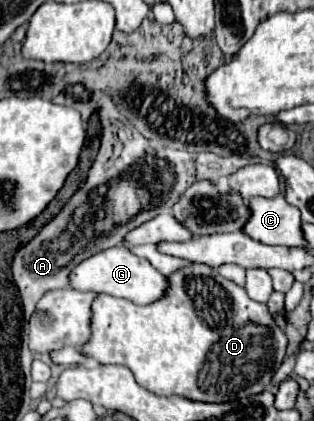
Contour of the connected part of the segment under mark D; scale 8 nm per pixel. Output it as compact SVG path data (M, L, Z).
M190 264L186 270L178 270L168 278L170 278L170 290L166 292L166 298L162 298L158 302L152 302L148 306L136 306L134 302L124 300L124 298L98 294L98 298L92 304L92 338L82 348L82 352L88 358L92 358L92 360L96 360L100 364L124 364L124 366L128 366L132 370L136 382L142 388L146 388L148 392L156 394L156 396L182 396L182 398L188 398L188 400L194 400L194 402L224 404L224 402L234 402L234 400L240 400L240 398L246 398L246 396L252 396L252 394L260 394L270 384L274 372L282 364L282 360L286 356L286 344L288 344L288 340L284 336L284 330L280 326L274 326L274 320L270 318L266 306L260 304L260 302L250 300L244 288L240 288L234 282L222 278L214 268L210 268L206 264Z

